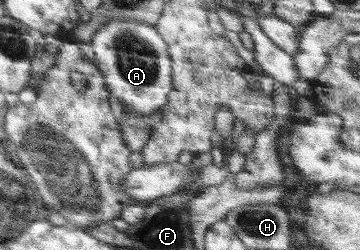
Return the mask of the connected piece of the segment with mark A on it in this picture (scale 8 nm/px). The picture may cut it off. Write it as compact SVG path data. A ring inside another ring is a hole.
M116 18L114 22L100 24L89 42L94 51L94 63L104 77L111 96L115 96L126 112L150 118L169 101L172 90L173 64L168 44L155 26L140 20Z

